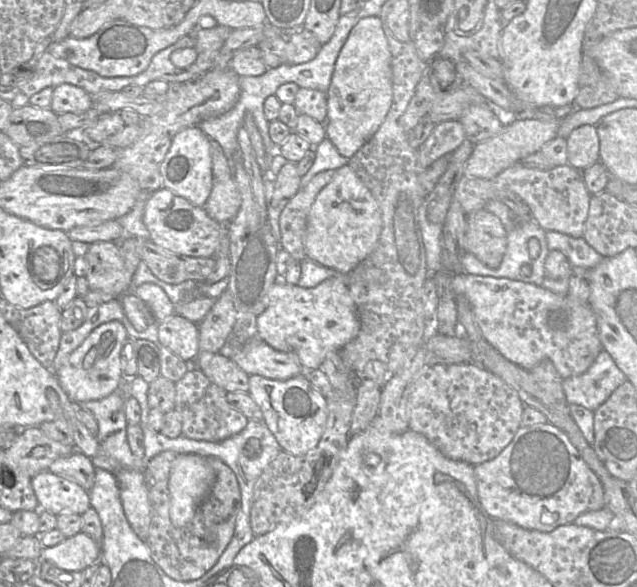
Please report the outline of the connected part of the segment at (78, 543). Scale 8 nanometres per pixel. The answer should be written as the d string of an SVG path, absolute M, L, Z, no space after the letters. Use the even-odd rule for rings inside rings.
M78 533L52 547L42 547L40 558L67 571L83 571L101 563L101 545L85 533Z

